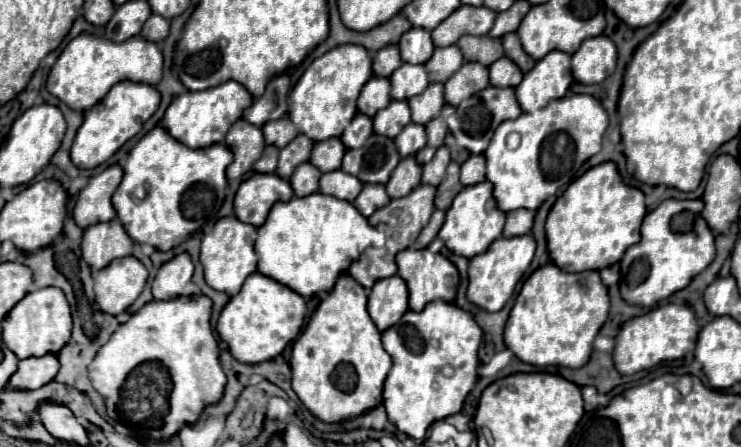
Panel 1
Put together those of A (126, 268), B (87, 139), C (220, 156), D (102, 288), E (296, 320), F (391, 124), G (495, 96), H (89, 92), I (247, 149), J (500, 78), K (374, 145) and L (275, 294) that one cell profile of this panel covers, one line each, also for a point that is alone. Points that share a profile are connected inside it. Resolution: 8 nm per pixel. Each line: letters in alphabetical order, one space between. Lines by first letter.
A D
B
C
E L
F
G
H
I
J
K

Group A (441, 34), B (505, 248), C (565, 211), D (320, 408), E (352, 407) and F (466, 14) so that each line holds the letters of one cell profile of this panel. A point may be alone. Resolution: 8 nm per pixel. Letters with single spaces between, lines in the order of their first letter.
A F
B
C
D E

